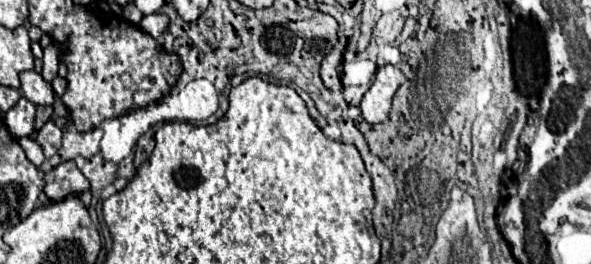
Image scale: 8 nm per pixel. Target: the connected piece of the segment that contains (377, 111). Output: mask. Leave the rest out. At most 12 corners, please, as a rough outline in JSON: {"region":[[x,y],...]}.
{"region":[[380,67],[360,101],[372,125],[386,121],[392,97],[406,77],[398,67]]}

